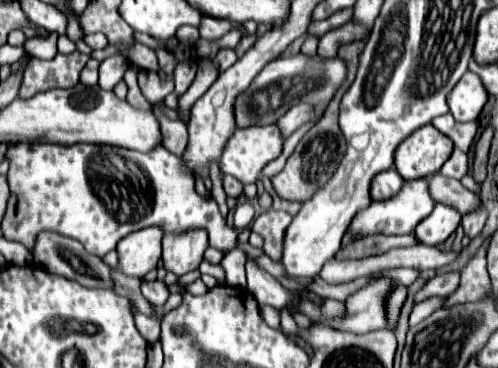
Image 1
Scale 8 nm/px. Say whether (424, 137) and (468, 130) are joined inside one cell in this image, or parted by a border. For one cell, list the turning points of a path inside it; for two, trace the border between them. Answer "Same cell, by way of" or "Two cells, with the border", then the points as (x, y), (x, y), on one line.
Two cells, with the border (431, 124), (434, 127), (436, 127), (438, 131), (444, 133), (444, 135), (446, 135), (448, 139), (451, 139), (452, 143), (455, 146)

